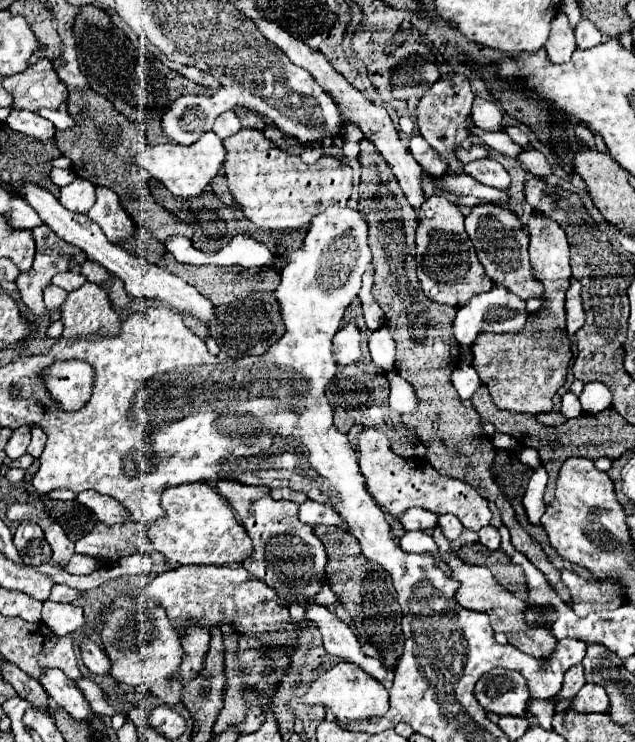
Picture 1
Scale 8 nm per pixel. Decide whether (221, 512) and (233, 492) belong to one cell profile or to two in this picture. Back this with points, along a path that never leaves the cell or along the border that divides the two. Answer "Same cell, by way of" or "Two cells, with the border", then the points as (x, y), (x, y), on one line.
Two cells, with the border (214, 487), (222, 495), (222, 498), (225, 498), (230, 503), (239, 522)

